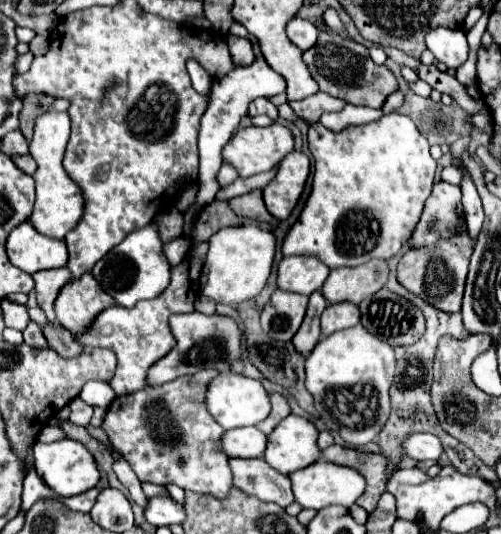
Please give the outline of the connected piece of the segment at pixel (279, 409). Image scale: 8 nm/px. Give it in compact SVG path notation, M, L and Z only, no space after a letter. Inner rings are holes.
M273 394L273 396L271 396L271 404L273 404L273 410L271 410L269 418L257 424L257 428L263 430L265 434L271 434L273 428L275 428L283 418L287 418L287 416L291 414L291 408L289 408L289 402L287 402L285 396L281 396L281 394Z

